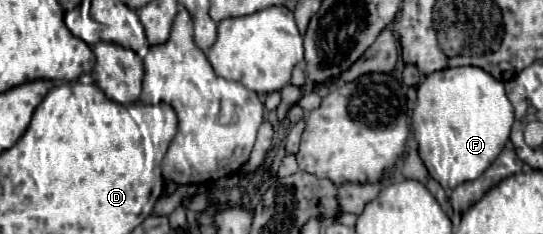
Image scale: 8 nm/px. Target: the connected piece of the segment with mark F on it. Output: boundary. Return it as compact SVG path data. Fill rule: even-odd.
M451 67L431 73L419 84L411 127L429 175L443 189L453 189L481 177L501 153L513 127L513 105L505 95L503 83L483 69Z

